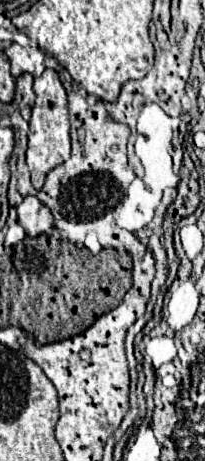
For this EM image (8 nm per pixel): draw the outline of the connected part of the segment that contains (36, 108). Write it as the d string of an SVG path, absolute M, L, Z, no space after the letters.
M45 69L43 75L35 77L33 91L37 95L33 103L33 115L29 119L28 146L26 163L31 171L31 183L35 189L43 187L47 173L69 159L71 145L69 145L69 111L67 111L67 93L59 81L55 69Z

